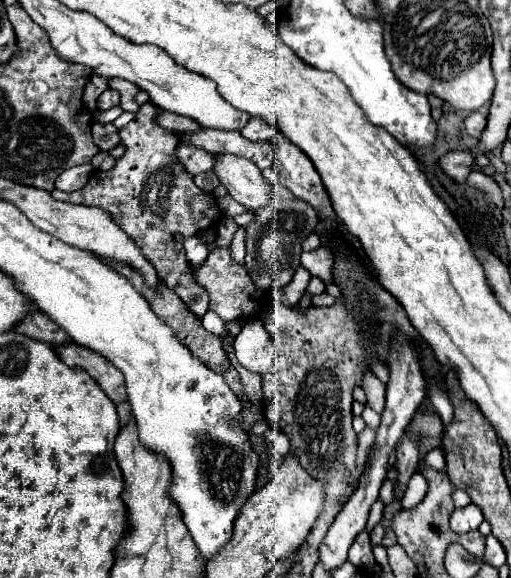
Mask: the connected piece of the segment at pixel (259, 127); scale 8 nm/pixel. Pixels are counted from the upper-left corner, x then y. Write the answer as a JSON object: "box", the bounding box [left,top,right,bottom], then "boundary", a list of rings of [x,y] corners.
{"box":[241,120,275,142],"boundary":[[[253,120],[249,122],[245,128],[241,128],[241,134],[247,138],[247,140],[255,140],[255,142],[263,142],[263,140],[269,140],[273,134],[275,134],[275,128],[271,124],[267,124],[265,120]]]}

